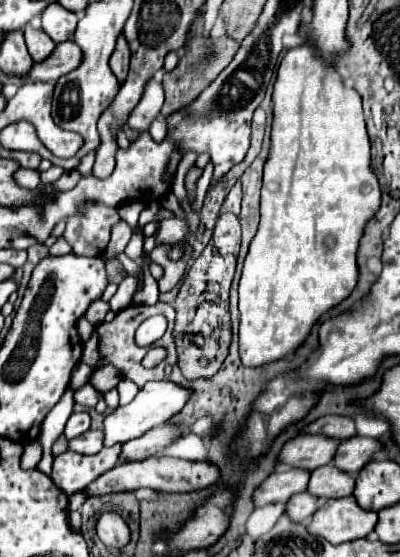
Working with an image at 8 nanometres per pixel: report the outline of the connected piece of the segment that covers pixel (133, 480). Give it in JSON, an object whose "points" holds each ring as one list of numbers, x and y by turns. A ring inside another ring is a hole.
{"points":[[145,458,139,462,117,464,115,468,107,470,97,480,93,480,83,492,87,496,105,496,111,492,129,492,137,488,151,488,157,492,191,492,211,486,213,482,217,482,217,478,219,478,217,466,207,466,207,462,193,462,179,458]]}

